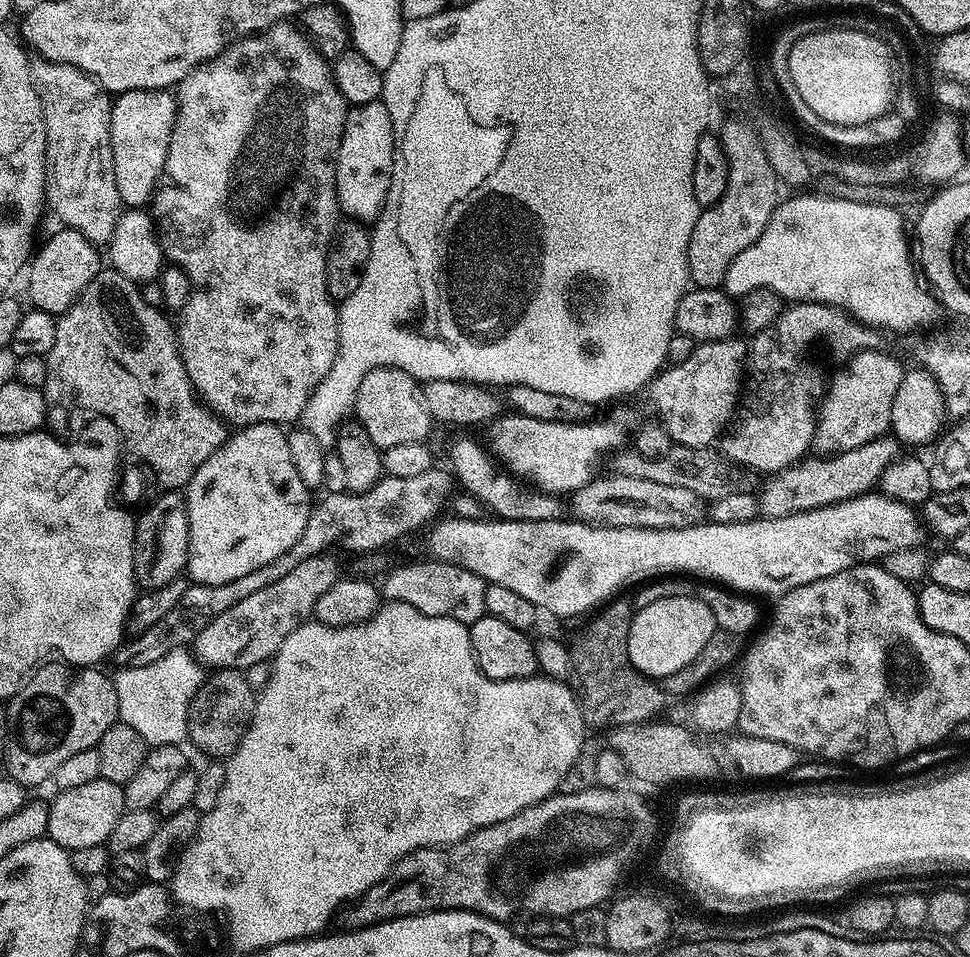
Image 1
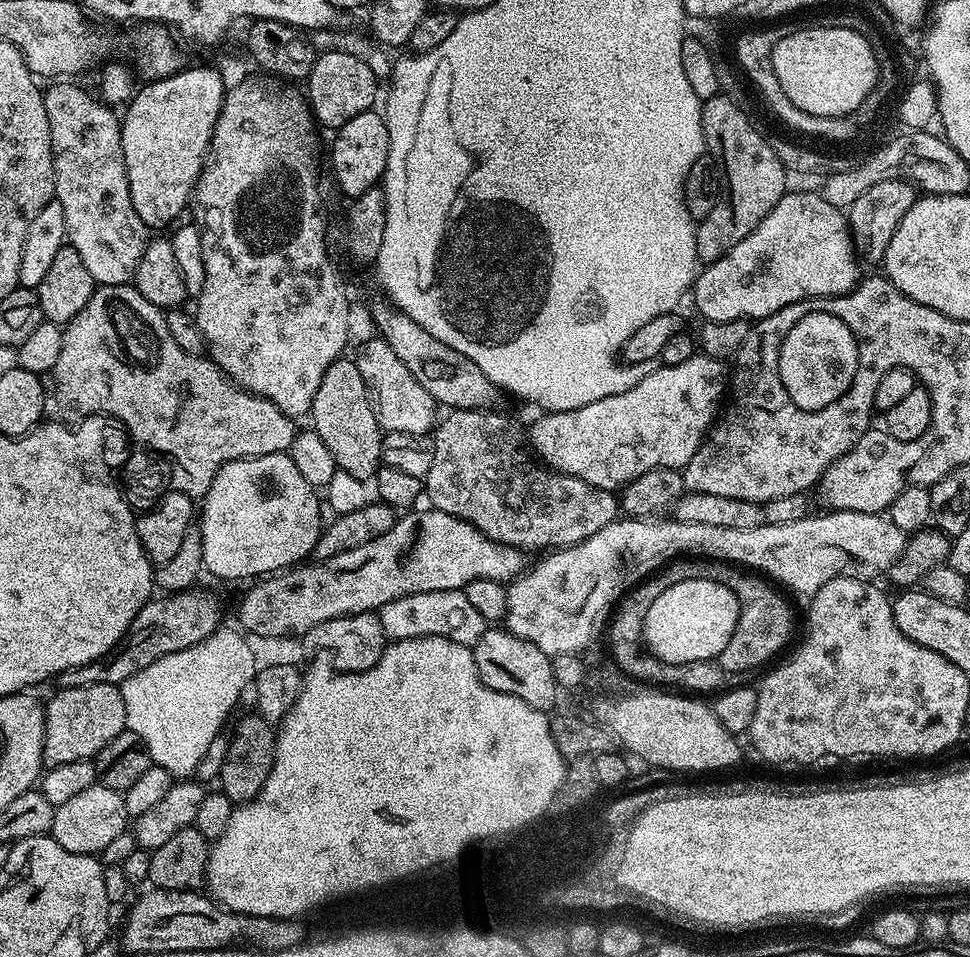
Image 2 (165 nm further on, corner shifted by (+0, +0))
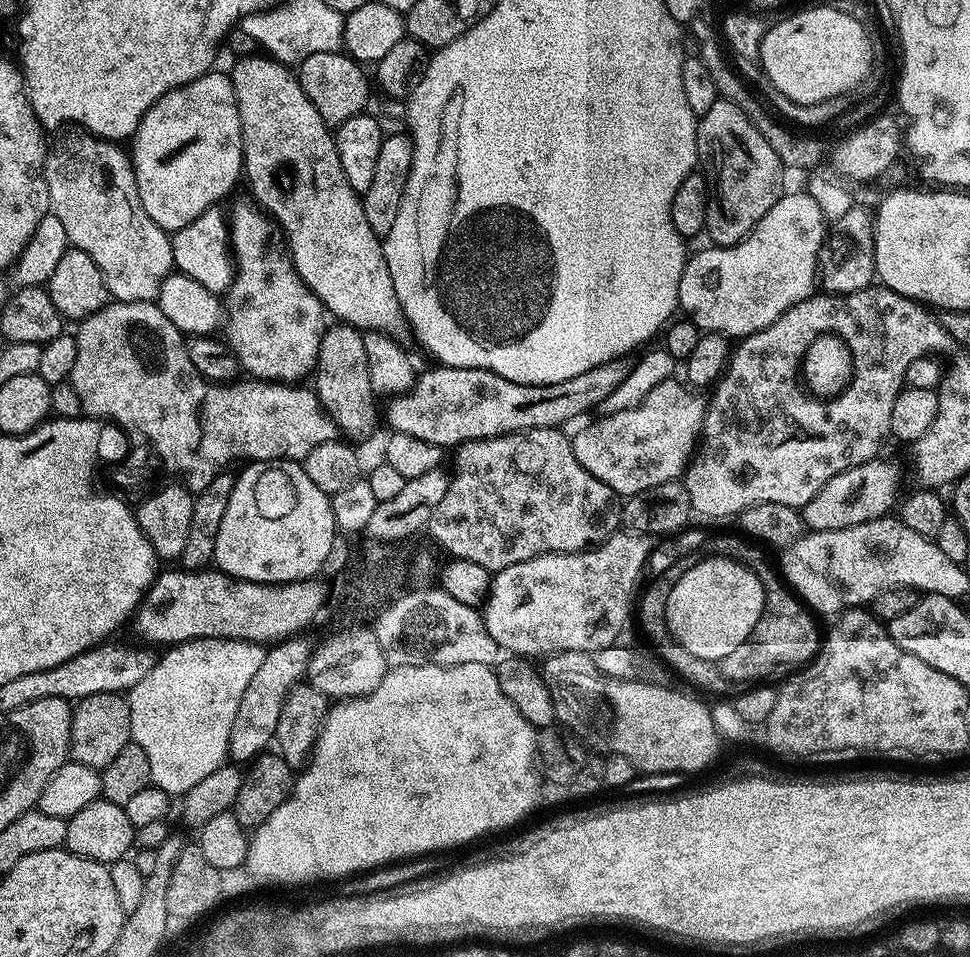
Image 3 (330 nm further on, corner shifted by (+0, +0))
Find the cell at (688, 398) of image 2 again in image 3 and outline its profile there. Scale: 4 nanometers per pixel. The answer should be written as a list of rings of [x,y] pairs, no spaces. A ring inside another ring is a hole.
[[[679,379],[664,380],[645,395],[640,405],[620,413],[601,415],[591,427],[575,433],[571,437],[574,454],[594,478],[606,482],[620,498],[679,481],[695,453],[704,422],[706,400],[700,396],[703,395],[686,387]]]

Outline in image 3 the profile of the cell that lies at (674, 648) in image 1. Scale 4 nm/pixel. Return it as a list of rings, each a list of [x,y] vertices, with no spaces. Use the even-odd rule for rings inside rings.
[[[719,554],[705,555],[668,589],[665,622],[673,639],[698,658],[719,661],[750,638],[764,608],[759,578],[739,560]]]

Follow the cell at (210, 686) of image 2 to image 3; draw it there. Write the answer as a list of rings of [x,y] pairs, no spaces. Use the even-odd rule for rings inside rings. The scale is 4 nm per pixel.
[[[202,638],[188,640],[184,644],[173,644],[156,665],[126,694],[130,710],[131,743],[142,746],[150,762],[152,784],[168,793],[169,797],[180,798],[198,782],[214,774],[229,759],[230,726],[234,726],[234,714],[238,714],[238,702],[250,686],[250,678],[262,666],[266,648],[251,640],[223,640]]]

